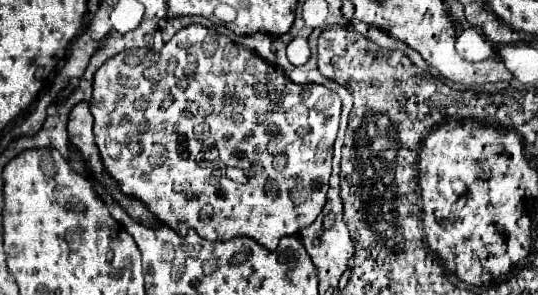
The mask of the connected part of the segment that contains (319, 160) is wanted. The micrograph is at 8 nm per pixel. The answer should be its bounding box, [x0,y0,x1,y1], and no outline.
[91,24,341,250]

